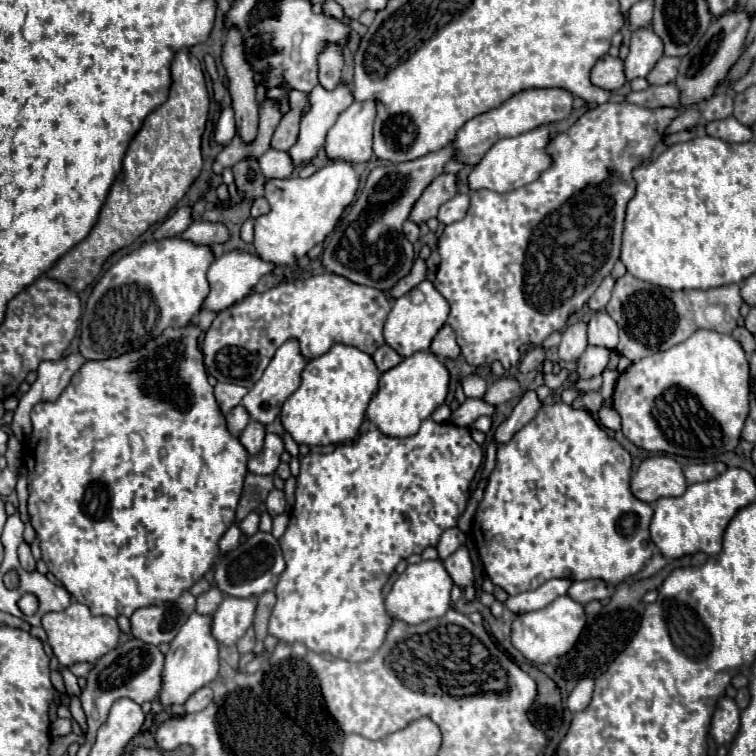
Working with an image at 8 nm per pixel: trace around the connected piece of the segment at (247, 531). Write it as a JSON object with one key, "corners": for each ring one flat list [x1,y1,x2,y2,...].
{"corners":[[250,512,240,524,238,524,238,528,242,530,242,534,244,536,252,536,252,534,256,534,258,532,258,522,260,522,260,516,256,514,256,512]]}

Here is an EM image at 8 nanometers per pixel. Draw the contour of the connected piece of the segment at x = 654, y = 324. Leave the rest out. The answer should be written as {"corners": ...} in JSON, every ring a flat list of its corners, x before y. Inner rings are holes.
{"corners":[[624,274,616,280,612,290,612,298,606,304,606,312,620,326,620,344,618,354,626,356,632,362,638,362,650,354,660,350,668,350,686,338,690,338,698,328,708,328,716,332,730,334,736,328,736,320,740,316,742,296,740,284,726,284,710,290,680,290,670,292,666,288,654,286,650,282,642,282,632,274],[714,312,722,314,720,320,712,318]]}

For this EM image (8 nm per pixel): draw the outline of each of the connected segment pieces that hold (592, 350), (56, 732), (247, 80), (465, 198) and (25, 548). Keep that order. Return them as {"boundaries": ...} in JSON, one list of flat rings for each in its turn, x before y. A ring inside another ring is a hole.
{"boundaries":[[[588,346,584,354,578,360,578,376,580,378,592,378,596,374,602,374,608,366,608,350,600,346]],[[58,718,54,724,52,724,52,736,66,736,72,732,72,722,66,720,66,718]],[[230,28,226,32,226,42,222,48,222,62,230,80,232,108,236,112,236,128,242,142,250,144,258,132,258,104,256,104,256,86,252,80,252,70,244,58,240,32]],[[456,194,452,200,448,200,444,206,440,206,438,212,438,222,440,224,452,224,458,222,466,216,470,206,470,196,468,194]],[[26,542,20,544,18,554,20,554,20,564,22,564,22,568,28,570,28,572,34,572,34,570,36,570,36,560,34,560,34,556,32,556,32,552,30,552,30,546,28,546]]]}

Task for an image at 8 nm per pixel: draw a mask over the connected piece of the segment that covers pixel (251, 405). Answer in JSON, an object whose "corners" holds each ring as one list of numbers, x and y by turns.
{"corners":[[292,338,292,340,284,342,284,344,276,350,276,354,274,354,274,358,270,360,268,368,264,370,262,378,248,390,248,394,246,394,244,400,242,400,242,404,244,404,244,406,248,408,248,412,250,412,250,418,252,418,252,420,260,420,262,424,274,422,274,418,280,414,280,408,282,408,284,400,300,386,300,372,304,370,306,364,308,364,308,360,300,354,298,340]]}

